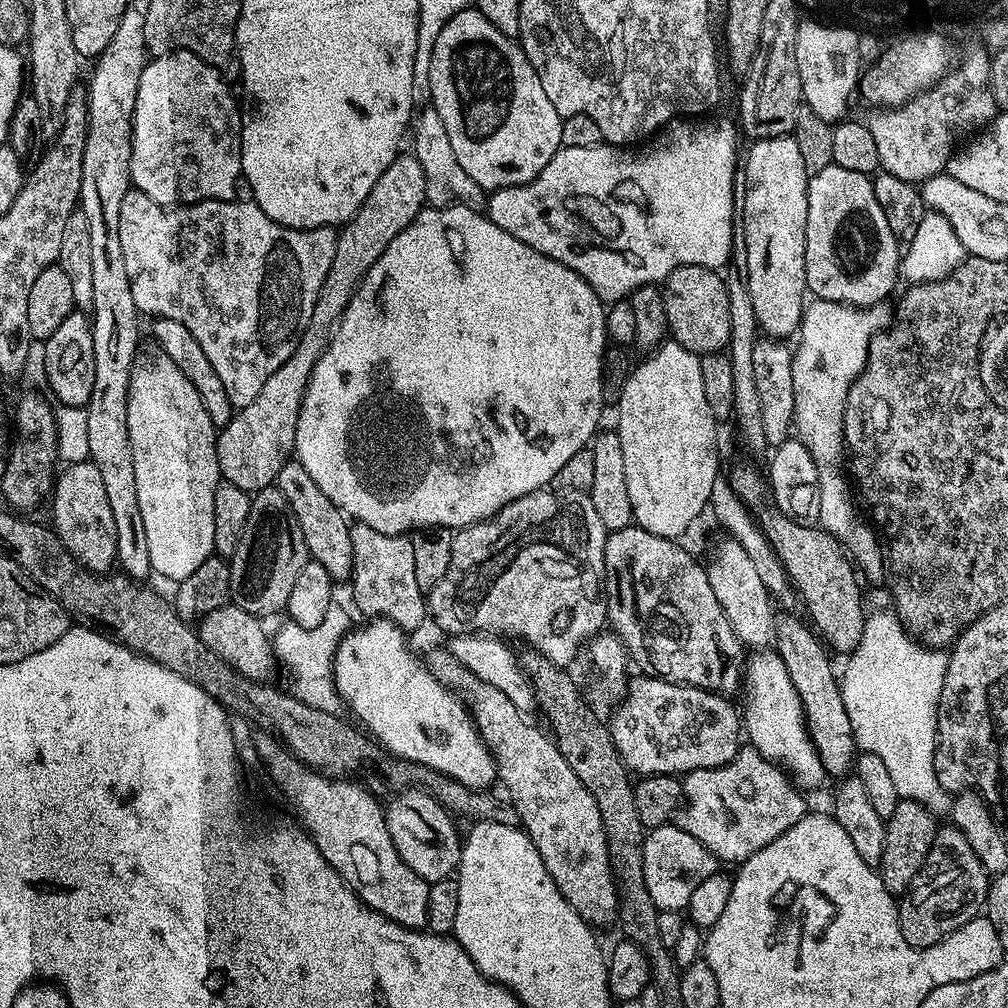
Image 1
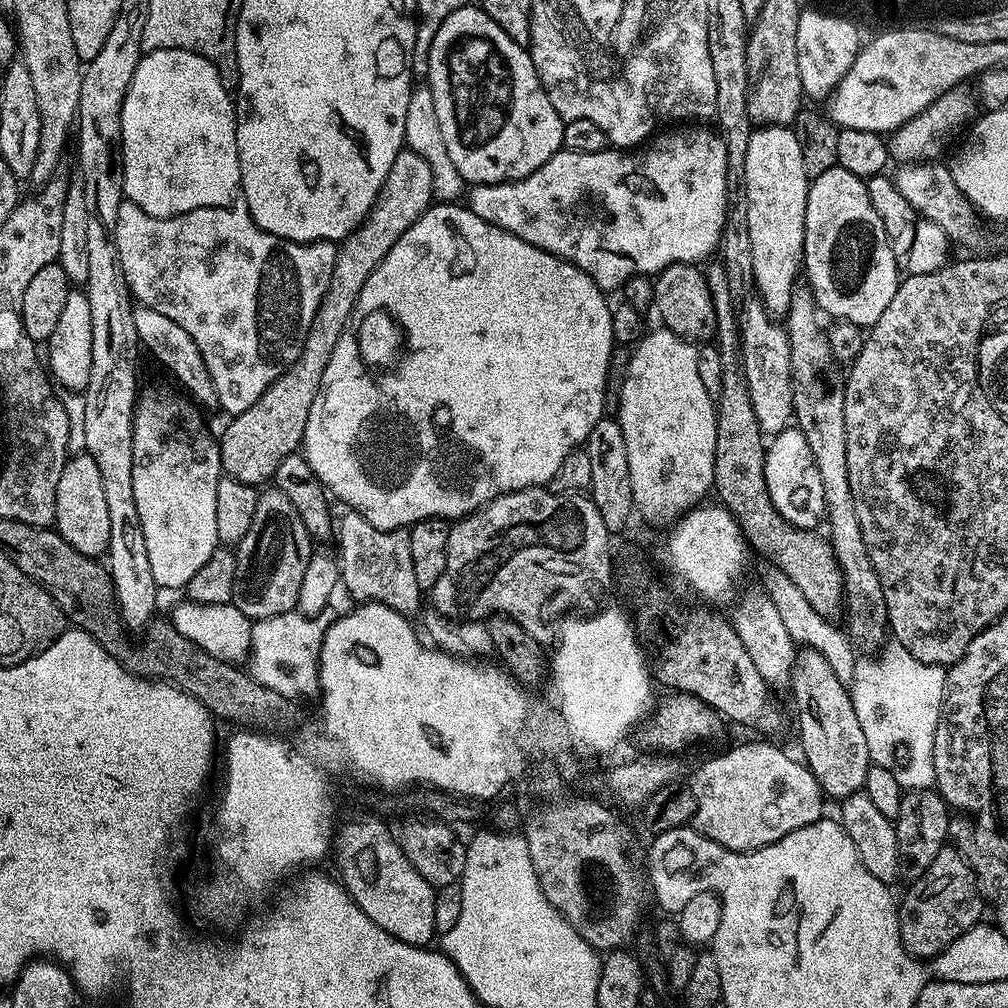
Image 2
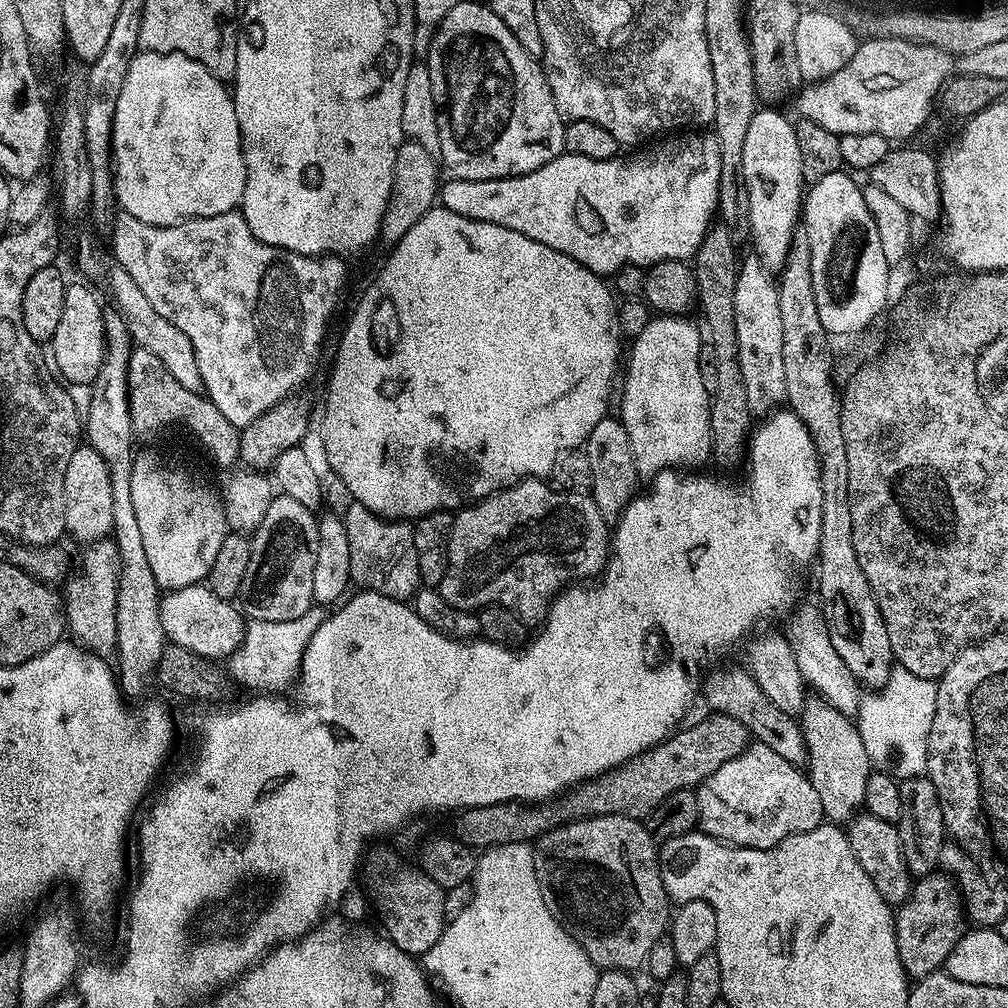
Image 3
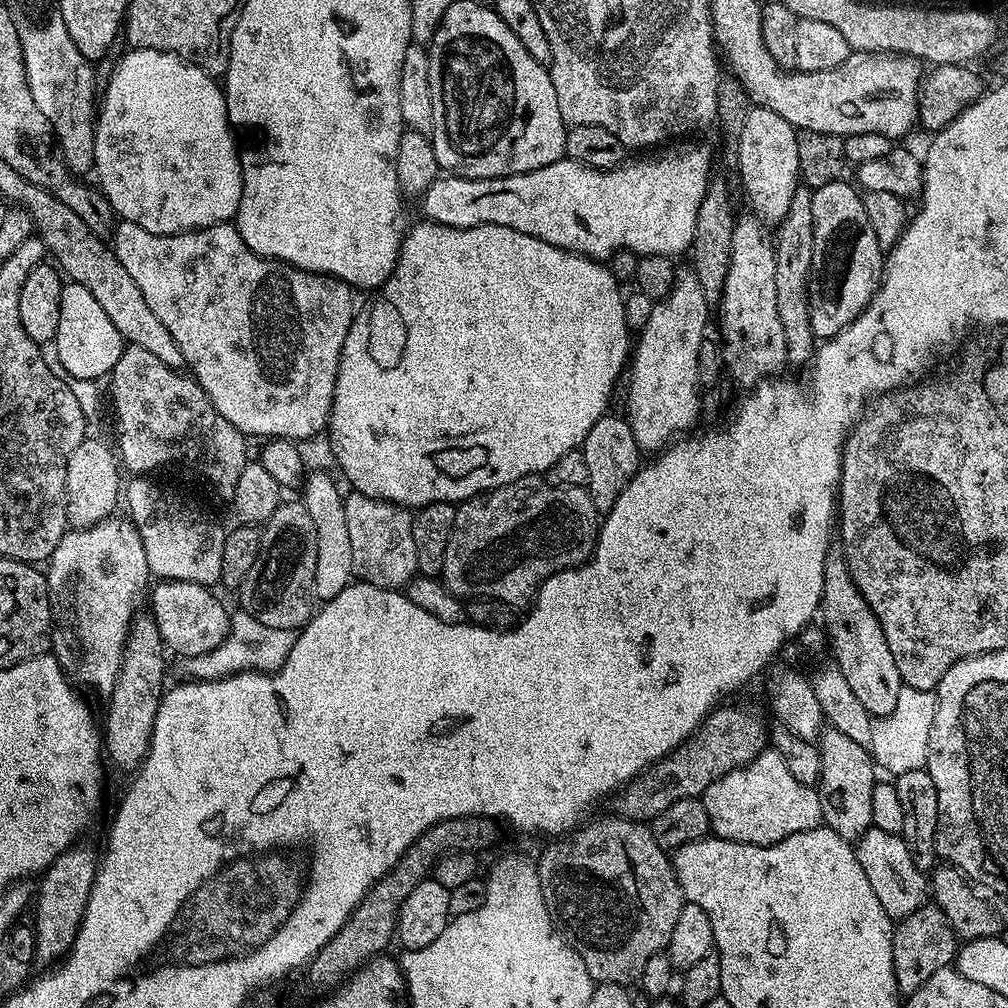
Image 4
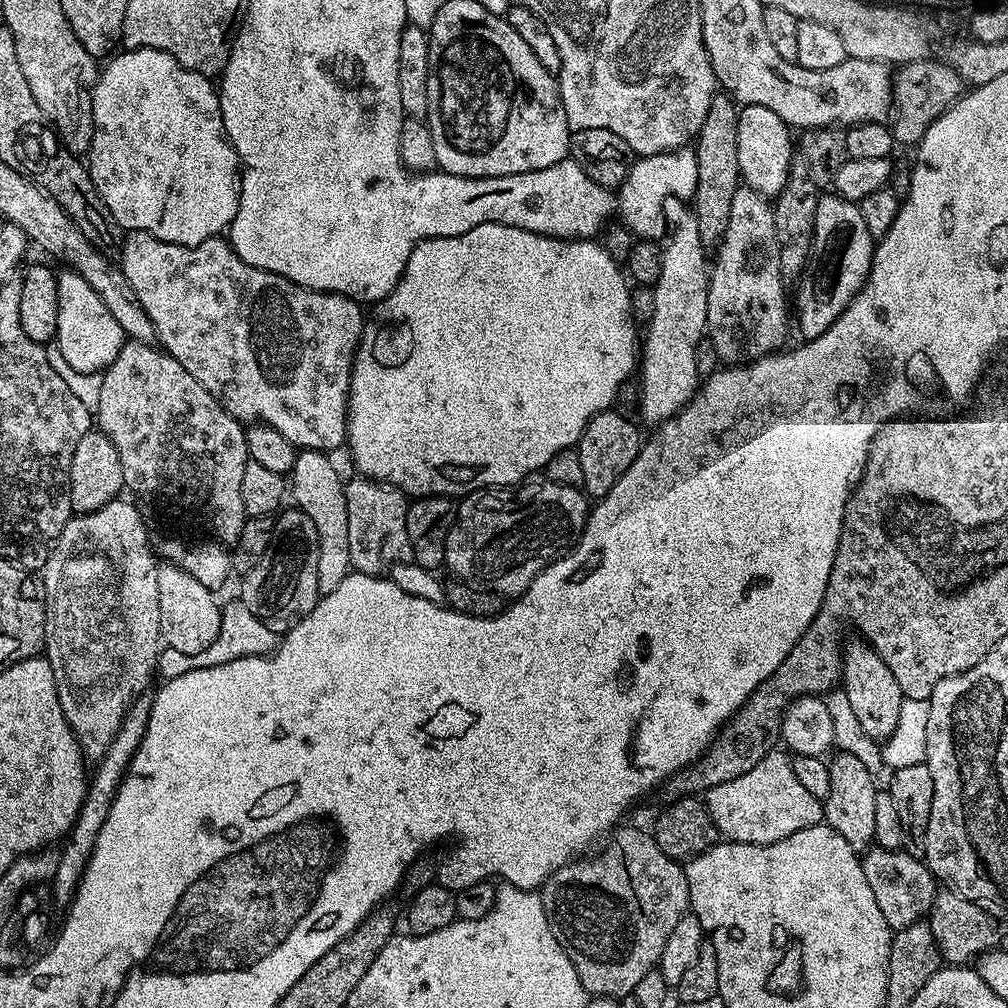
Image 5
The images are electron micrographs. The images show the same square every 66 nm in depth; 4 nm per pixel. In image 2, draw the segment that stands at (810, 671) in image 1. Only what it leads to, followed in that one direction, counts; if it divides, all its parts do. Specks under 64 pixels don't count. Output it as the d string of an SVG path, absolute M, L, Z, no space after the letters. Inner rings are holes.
M800 650L792 664L791 692L796 703L796 724L800 727L800 748L804 751L802 760L820 783L825 797L832 799L833 796L833 801L839 802L861 791L872 759L870 750L866 750L866 738L858 714L854 714L849 689L820 654Z

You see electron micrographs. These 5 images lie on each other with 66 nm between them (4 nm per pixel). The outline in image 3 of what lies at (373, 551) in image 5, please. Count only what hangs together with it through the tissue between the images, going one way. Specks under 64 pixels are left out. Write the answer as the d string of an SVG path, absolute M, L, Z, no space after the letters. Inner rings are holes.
M355 502L349 505L342 512L342 519L346 526L346 538L350 542L351 583L395 600L411 601L421 587L412 524L406 520L389 520Z

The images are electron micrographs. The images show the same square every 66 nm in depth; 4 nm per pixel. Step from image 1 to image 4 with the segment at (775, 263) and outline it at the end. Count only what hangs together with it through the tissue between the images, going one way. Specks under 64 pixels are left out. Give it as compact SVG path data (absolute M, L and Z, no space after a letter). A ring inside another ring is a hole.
M752 106L736 143L738 162L735 167L740 177L740 188L752 203L751 211L768 226L779 224L786 210L790 210L790 202L801 183L797 131L795 126L786 122L786 118L782 118L782 114Z

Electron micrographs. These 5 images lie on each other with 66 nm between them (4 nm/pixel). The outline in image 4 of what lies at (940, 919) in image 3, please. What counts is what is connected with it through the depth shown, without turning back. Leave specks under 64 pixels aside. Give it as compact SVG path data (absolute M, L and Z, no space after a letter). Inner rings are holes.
M925 903L923 908L914 910L914 914L904 917L895 925L892 933L892 949L894 950L894 978L900 987L901 997L912 996L938 970L949 967L955 961L958 951L956 931L946 922L946 914L936 907L935 903Z

